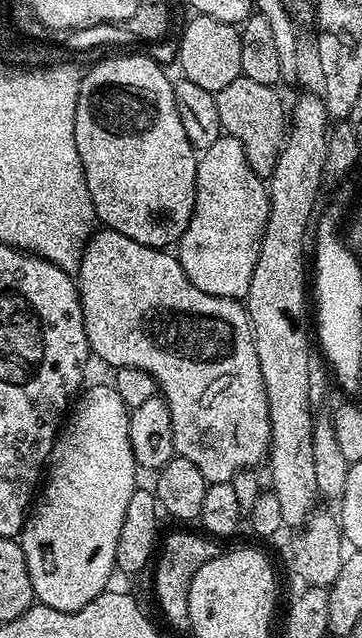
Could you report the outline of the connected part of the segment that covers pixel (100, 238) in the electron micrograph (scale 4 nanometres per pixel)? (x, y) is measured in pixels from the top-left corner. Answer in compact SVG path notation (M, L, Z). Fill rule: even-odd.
M99 229L90 235L86 250L82 253L82 262L76 271L78 299L82 302L84 316L84 332L88 336L91 355L95 359L107 362L111 368L131 366L148 372L157 382L157 389L164 395L168 408L172 412L172 432L174 433L174 453L184 460L192 460L196 468L206 477L207 483L229 482L241 470L257 467L257 462L267 457L270 448L270 413L268 412L268 396L264 392L264 380L260 376L260 360L256 360L256 344L252 336L250 318L246 314L245 305L237 298L221 298L208 296L208 292L200 292L188 280L184 268L178 263L173 253L157 246L136 244L136 240L128 240L128 236L120 236L120 232Z

